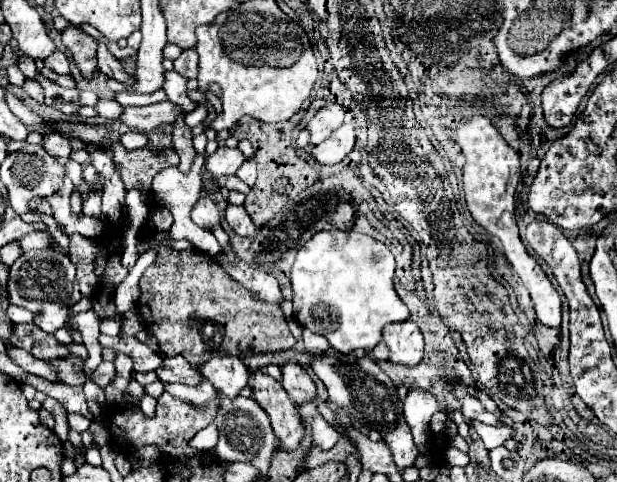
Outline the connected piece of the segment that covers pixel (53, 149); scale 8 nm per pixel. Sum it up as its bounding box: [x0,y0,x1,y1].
[42,133,72,157]

